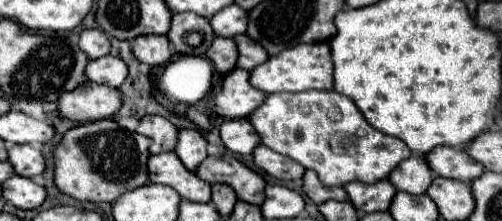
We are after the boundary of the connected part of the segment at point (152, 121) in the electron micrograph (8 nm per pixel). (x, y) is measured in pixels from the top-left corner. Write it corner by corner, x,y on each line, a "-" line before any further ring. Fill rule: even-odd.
146,115
140,119
140,125
136,129
140,135
150,137
154,143
150,145
150,155
158,155
164,151
172,151
176,143
178,129
164,117
158,115

